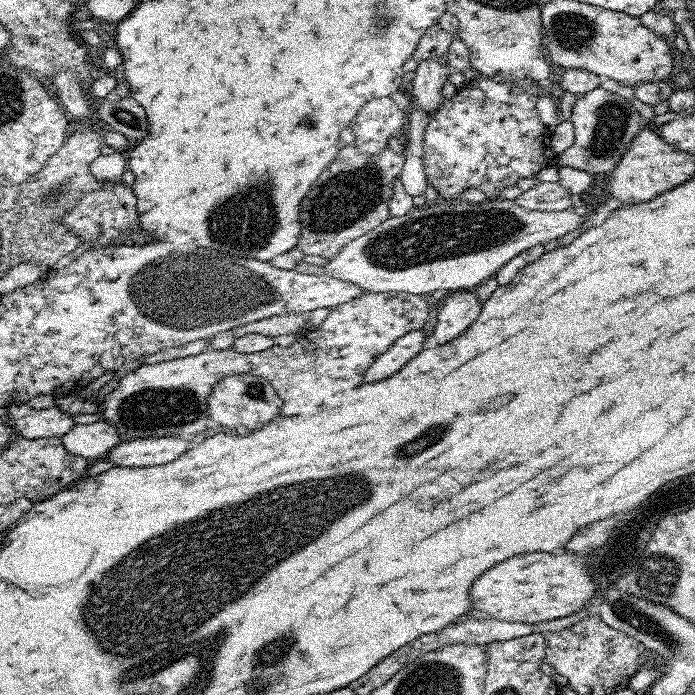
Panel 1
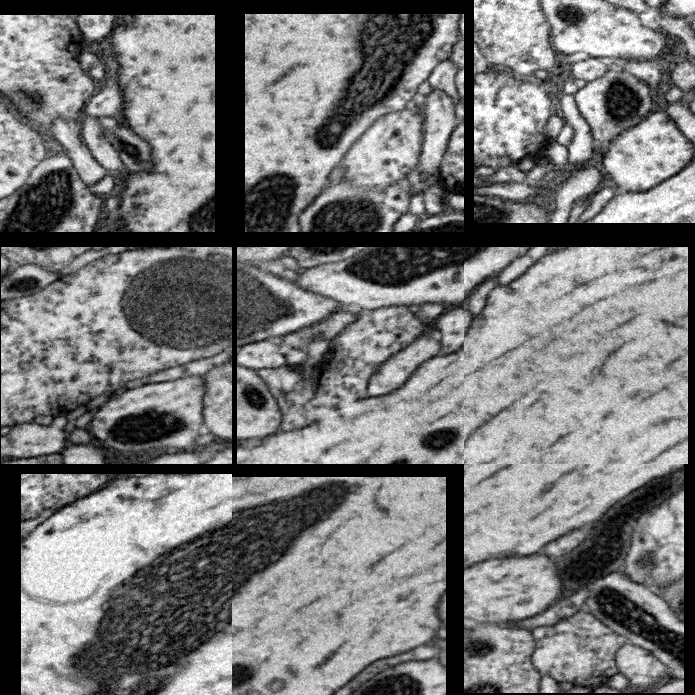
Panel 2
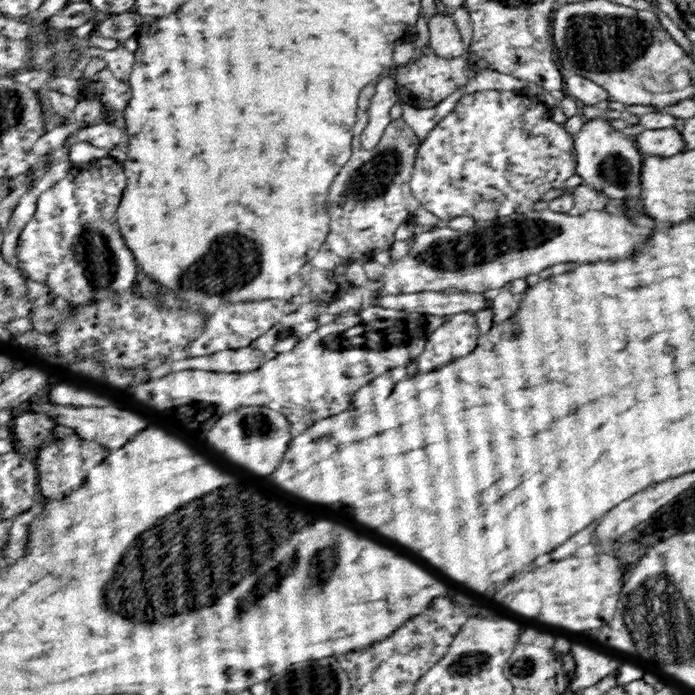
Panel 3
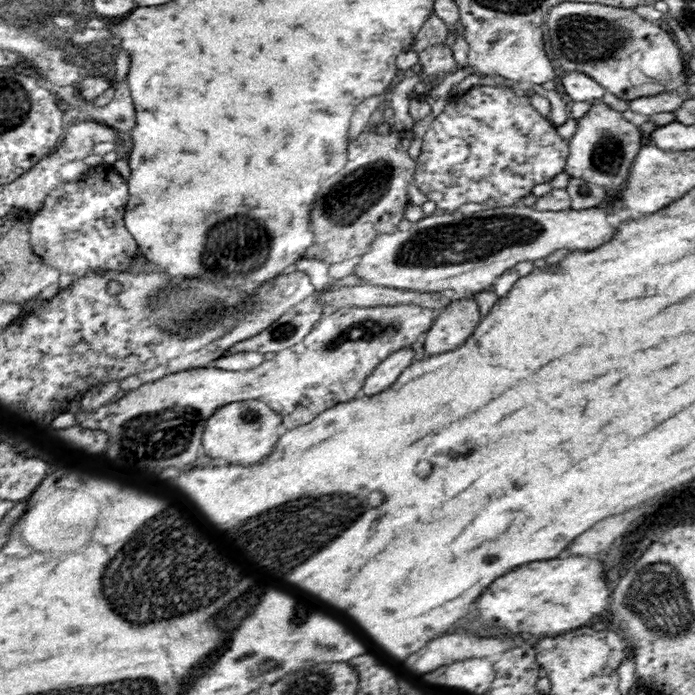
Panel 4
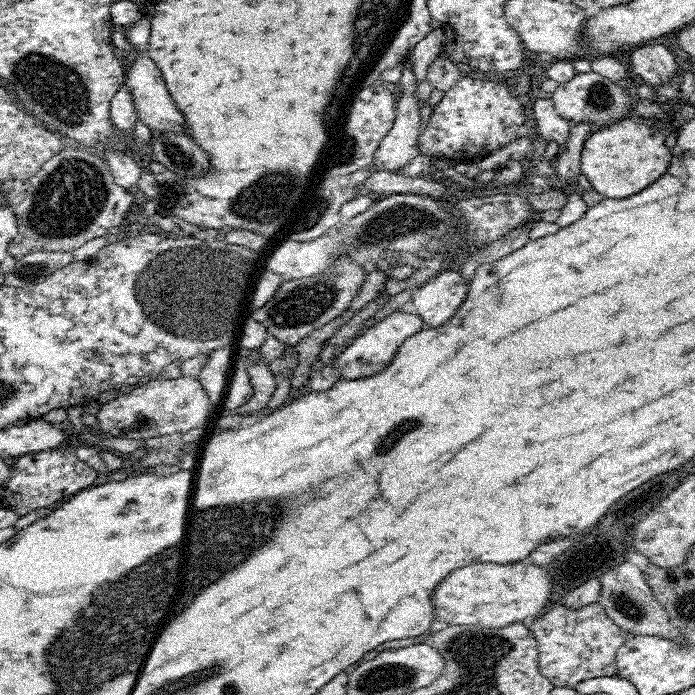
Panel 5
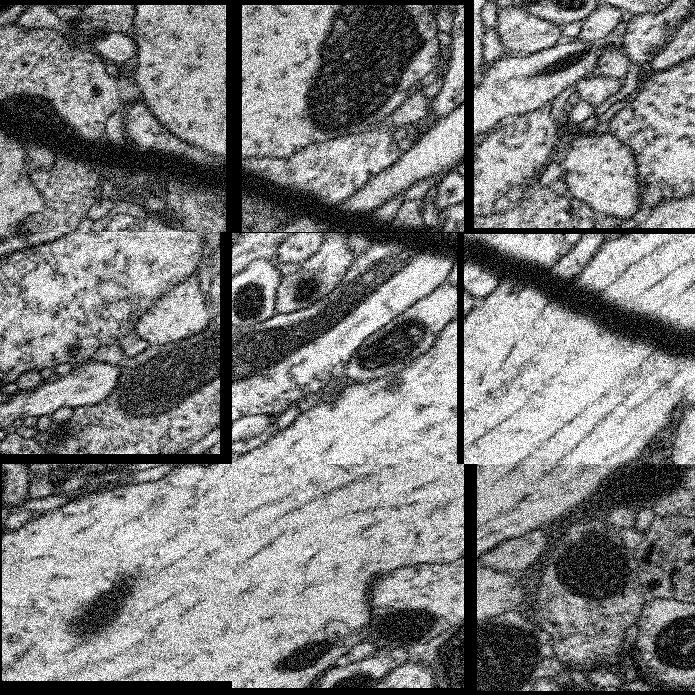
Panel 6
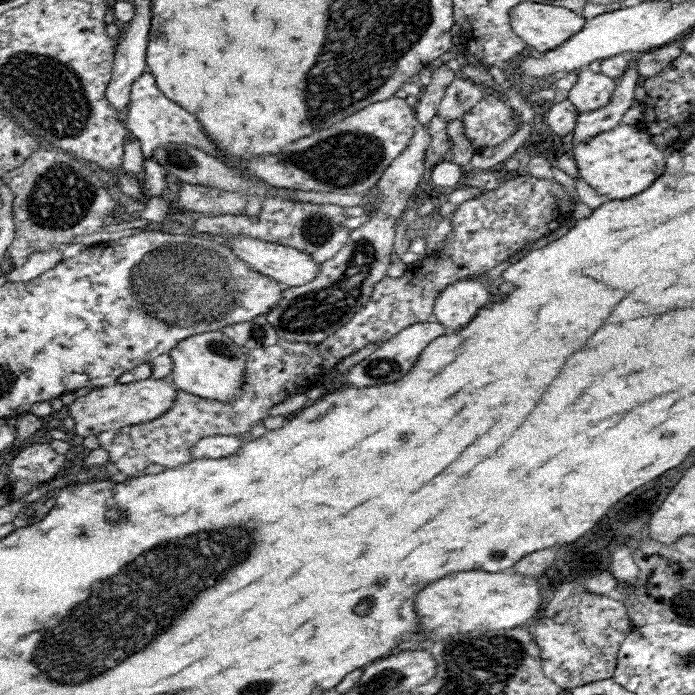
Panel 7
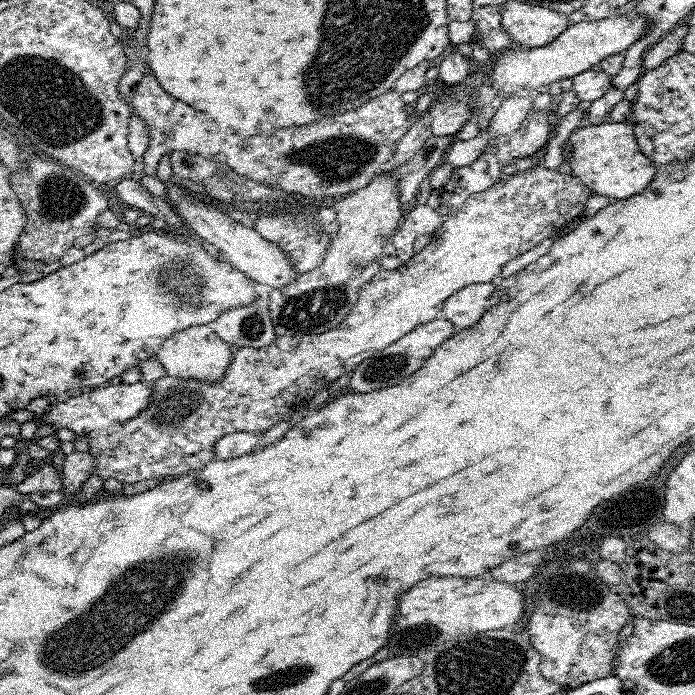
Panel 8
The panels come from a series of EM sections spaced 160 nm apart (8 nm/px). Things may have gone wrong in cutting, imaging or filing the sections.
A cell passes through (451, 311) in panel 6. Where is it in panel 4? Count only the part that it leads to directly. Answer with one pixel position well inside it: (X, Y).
(386, 373)

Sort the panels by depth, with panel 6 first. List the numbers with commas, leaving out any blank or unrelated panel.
6, 8, 7, 5, 2, 1, 4, 3

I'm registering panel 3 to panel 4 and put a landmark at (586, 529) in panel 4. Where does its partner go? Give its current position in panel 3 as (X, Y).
(585, 531)

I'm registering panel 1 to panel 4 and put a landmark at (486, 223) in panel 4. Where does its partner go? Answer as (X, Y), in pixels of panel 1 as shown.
(488, 219)

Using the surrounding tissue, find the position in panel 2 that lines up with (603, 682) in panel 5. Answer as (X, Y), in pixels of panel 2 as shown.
(596, 681)

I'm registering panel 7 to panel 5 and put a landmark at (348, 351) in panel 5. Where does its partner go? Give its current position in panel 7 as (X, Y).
(363, 357)

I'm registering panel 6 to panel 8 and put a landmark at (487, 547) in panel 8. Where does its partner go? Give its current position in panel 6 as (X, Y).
(505, 528)

